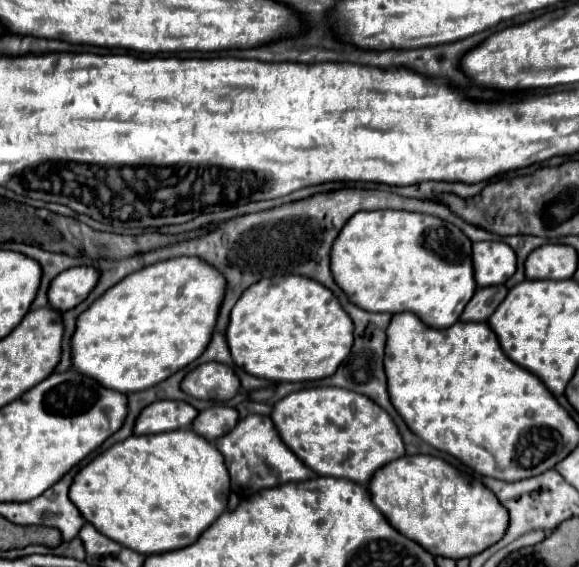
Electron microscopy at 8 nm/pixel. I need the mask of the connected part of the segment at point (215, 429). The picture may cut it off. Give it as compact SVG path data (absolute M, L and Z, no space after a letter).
M213 405L195 417L191 429L197 435L205 437L207 441L213 441L213 439L225 435L227 431L231 431L231 427L235 427L237 421L239 421L239 413L233 407Z

